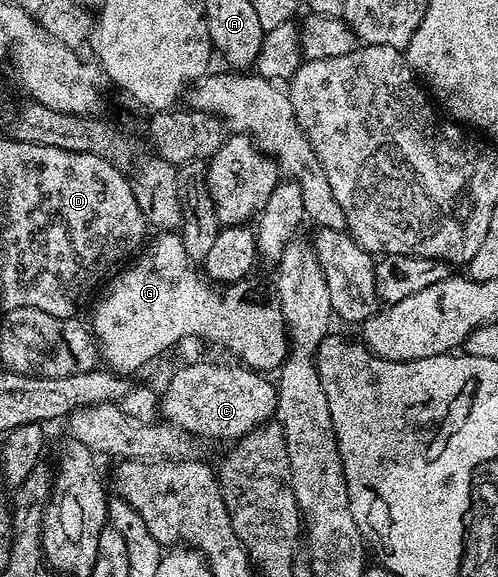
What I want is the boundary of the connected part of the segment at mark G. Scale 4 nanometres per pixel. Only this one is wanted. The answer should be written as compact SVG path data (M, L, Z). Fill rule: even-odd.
M164 230L157 236L160 237L149 239L139 255L107 281L104 297L92 312L90 327L101 361L117 374L129 374L174 347L183 336L197 336L212 344L225 344L241 365L261 374L279 369L290 347L279 304L270 300L268 304L247 279L227 287L217 286L191 268L175 231Z

